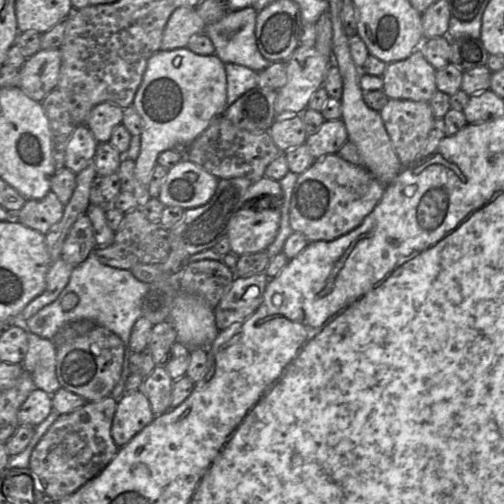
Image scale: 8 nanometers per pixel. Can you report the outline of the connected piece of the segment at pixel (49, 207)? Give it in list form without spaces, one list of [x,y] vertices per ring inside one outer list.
[[[49,192],[41,200],[27,200],[17,213],[18,221],[41,234],[47,234],[62,218],[64,205]]]

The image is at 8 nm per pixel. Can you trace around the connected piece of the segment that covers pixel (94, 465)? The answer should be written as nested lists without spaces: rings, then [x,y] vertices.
[[[106,397],[98,401],[86,402],[74,412],[60,415],[35,446],[30,456],[29,469],[39,477],[45,495],[55,503],[70,496],[87,481],[97,476],[117,454],[119,447],[111,436],[117,402],[118,400],[112,397]]]

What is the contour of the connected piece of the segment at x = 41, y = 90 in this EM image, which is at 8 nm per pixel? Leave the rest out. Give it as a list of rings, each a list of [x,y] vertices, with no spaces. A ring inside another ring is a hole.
[[[41,49],[27,58],[20,68],[19,88],[35,101],[41,101],[56,87],[61,66],[61,51]]]

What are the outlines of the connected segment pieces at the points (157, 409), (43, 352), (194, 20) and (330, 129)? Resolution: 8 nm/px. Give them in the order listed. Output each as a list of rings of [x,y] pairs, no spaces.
[[[156,366],[143,382],[143,391],[146,394],[151,409],[155,415],[160,415],[171,409],[173,380],[165,366]]]
[[[27,332],[27,335],[28,351],[21,365],[29,372],[37,389],[53,395],[61,387],[56,375],[56,347],[52,340],[43,339],[32,332]]]
[[[195,7],[177,8],[165,26],[161,50],[185,48],[194,35],[204,33],[206,26]]]
[[[341,119],[325,120],[316,132],[307,136],[304,144],[317,159],[327,154],[337,153],[347,139],[347,130]]]

